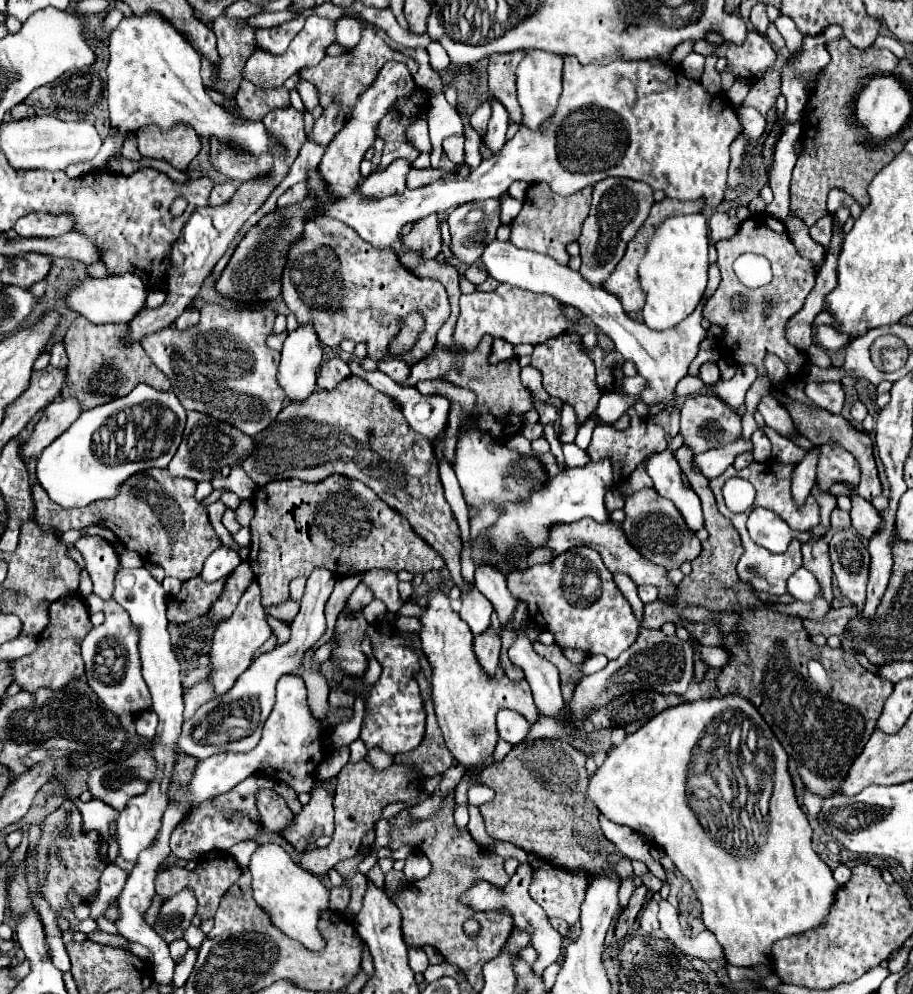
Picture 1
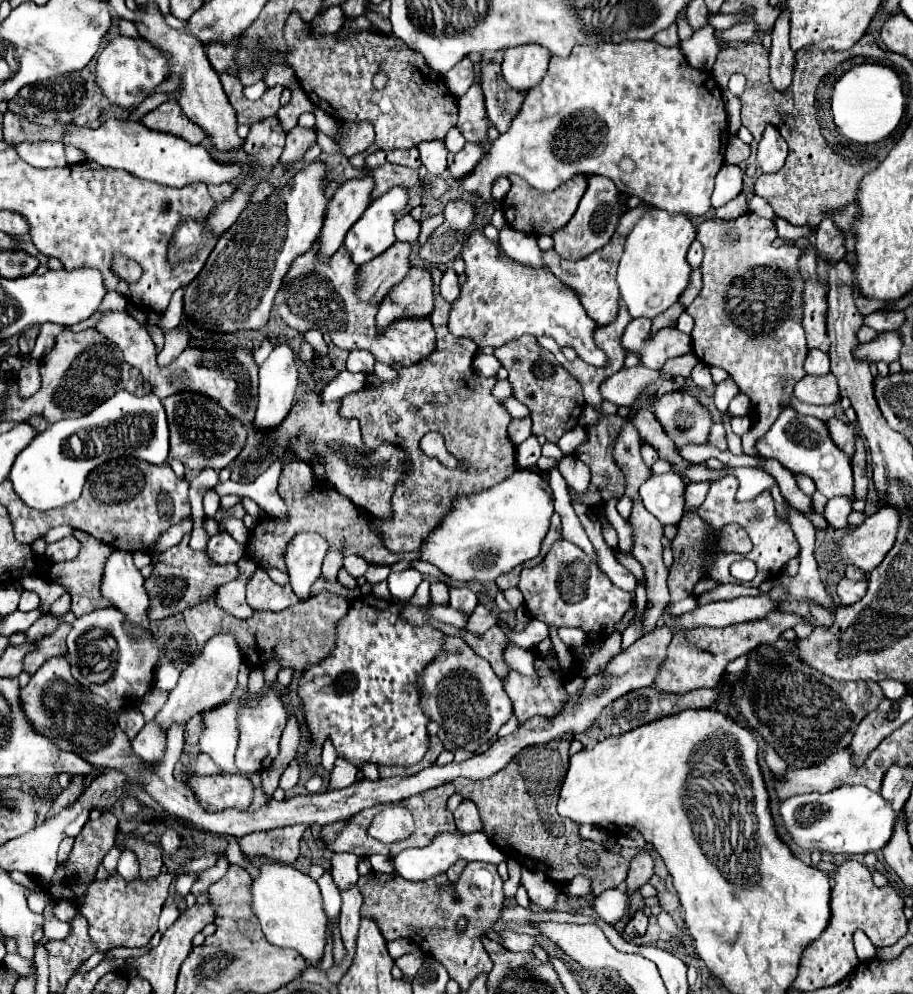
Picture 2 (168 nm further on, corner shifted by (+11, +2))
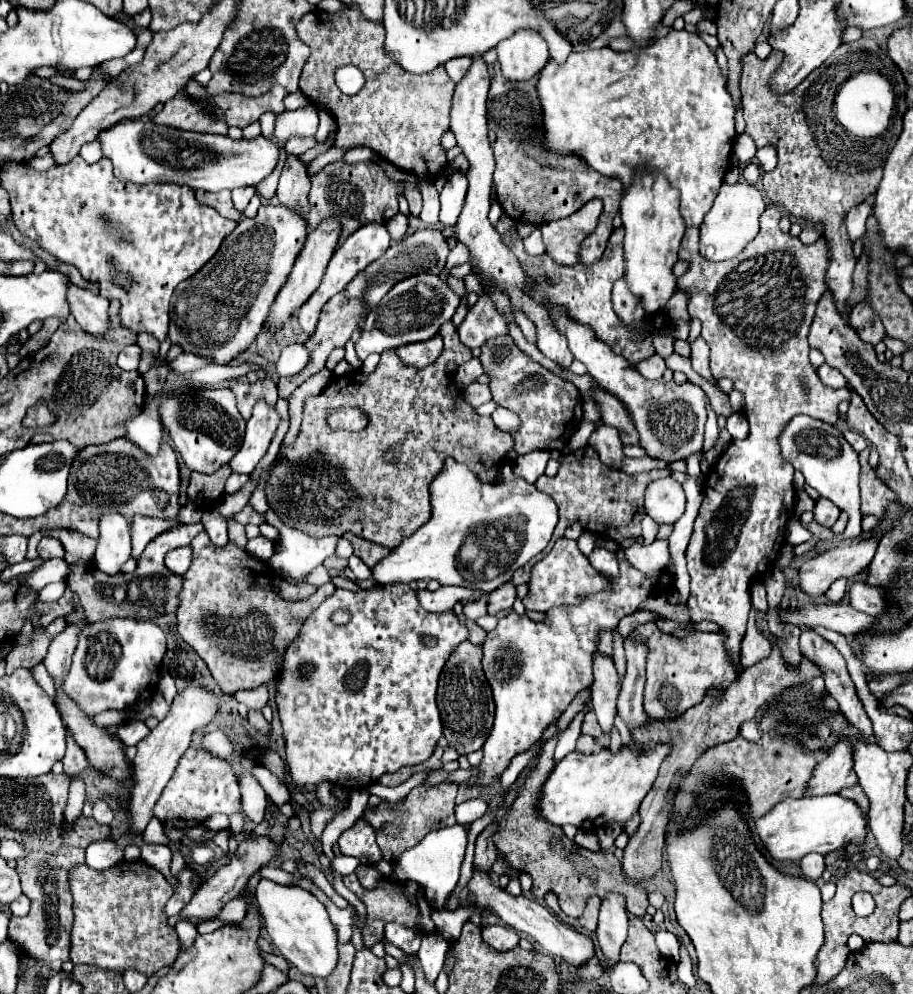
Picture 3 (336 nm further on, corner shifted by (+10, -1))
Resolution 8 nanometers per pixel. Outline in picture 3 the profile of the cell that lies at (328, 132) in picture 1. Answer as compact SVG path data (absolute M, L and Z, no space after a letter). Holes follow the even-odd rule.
M288 155L276 191L280 203L300 209L302 215L306 217L308 191L310 191L310 181L306 177L306 165L300 161L298 155Z

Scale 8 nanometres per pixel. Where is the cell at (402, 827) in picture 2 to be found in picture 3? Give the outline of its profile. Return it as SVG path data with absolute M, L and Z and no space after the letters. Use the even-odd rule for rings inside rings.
M358 819L350 829L346 829L338 839L342 855L352 855L360 859L362 865L376 865L380 859L380 849L376 845L376 831Z

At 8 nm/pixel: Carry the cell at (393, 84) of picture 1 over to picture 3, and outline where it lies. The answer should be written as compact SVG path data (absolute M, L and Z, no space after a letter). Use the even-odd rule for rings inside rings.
M262 205L256 217L240 219L236 229L222 241L218 253L194 277L176 287L170 301L170 341L182 345L184 351L212 357L220 365L226 365L228 361L238 357L238 353L254 343L254 339L262 331L268 311L306 243L306 235L308 221L300 211L284 205Z

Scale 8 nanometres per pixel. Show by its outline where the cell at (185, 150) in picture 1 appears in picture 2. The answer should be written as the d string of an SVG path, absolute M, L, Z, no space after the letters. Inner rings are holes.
M169 98L167 102L163 102L161 106L157 106L155 110L151 110L149 114L145 114L141 118L141 122L151 128L151 130L159 130L159 132L171 132L175 136L183 136L187 142L191 144L201 144L205 140L205 130L199 128L197 124L193 124L183 112L181 106Z

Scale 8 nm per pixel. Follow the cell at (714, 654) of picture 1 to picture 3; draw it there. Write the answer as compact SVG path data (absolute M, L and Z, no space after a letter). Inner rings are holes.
M752 606L748 616L748 639L742 641L742 651L740 651L742 667L754 665L754 663L766 659L770 655L770 649L772 649L772 643L764 635L760 635L756 629L755 612L756 609Z

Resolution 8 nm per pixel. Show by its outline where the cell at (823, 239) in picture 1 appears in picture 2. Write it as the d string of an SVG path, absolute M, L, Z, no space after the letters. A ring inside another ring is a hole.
M777 218L775 220L777 224L777 230L779 230L779 236L781 238L787 238L787 240L799 240L799 238L805 238L809 234L809 228L797 228L797 226L791 226L787 220L783 218Z

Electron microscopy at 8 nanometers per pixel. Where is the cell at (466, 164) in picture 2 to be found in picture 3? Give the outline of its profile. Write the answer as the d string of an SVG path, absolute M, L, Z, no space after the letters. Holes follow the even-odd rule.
M454 171L444 189L440 191L440 223L442 225L456 225L458 215L464 207L464 197L466 197L466 189L468 189L468 179L464 171Z

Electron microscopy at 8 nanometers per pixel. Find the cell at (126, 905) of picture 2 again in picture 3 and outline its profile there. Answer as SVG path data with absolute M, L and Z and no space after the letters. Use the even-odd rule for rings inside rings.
M122 861L108 871L94 871L88 865L78 865L70 871L70 889L74 895L74 927L72 927L72 951L74 963L90 963L102 969L124 975L128 969L136 969L146 977L152 977L164 965L172 963L178 955L178 935L174 927L168 927L164 905L172 897L168 879L146 865L144 861Z

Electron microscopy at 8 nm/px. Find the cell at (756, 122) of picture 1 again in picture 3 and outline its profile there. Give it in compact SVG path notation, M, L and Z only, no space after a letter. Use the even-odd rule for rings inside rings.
M746 133L738 135L738 137L736 137L736 141L734 141L734 153L736 153L736 157L738 157L740 165L750 163L750 161L754 159L754 153L756 153L754 139L752 139L750 135L746 135Z

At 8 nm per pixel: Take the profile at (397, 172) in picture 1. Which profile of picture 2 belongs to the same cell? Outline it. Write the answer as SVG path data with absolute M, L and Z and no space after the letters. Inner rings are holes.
M369 176L347 180L335 190L333 198L329 200L329 208L325 210L323 228L317 238L319 260L329 260L333 252L337 252L337 248L343 244L349 228L369 206L371 190L373 180Z

